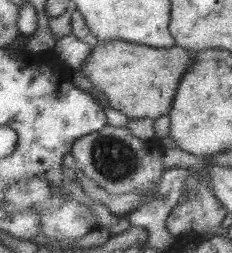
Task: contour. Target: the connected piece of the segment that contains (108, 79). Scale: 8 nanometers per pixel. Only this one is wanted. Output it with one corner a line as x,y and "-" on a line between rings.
106,40
97,41
91,48
89,56
85,58
85,64
81,68
75,69
81,71
85,78
101,91
101,94
107,98
110,108
119,110
129,119
131,118
152,118
167,115
173,95
178,85
179,77
185,72
185,69
193,64
193,52
181,47
153,48
151,46
130,43
127,41

